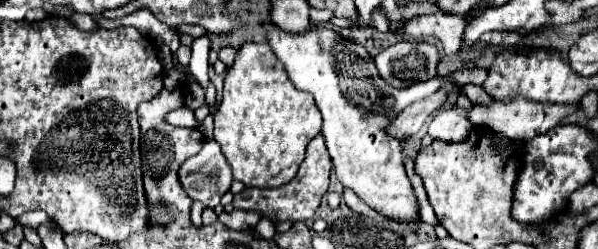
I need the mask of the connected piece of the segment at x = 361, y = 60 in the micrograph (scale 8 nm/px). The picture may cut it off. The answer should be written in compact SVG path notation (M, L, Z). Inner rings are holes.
M266 25L268 41L276 57L284 63L290 81L300 89L314 95L316 107L322 113L322 135L326 139L328 153L332 157L338 181L352 189L368 207L386 215L408 231L418 231L420 205L406 177L402 163L400 143L384 133L386 123L390 123L404 107L424 99L437 91L442 81L454 80L459 85L481 85L488 76L484 67L474 66L439 74L406 89L396 89L388 85L376 71L372 57L362 45L354 45L332 31L332 27L310 27L302 35L290 35L276 25Z

